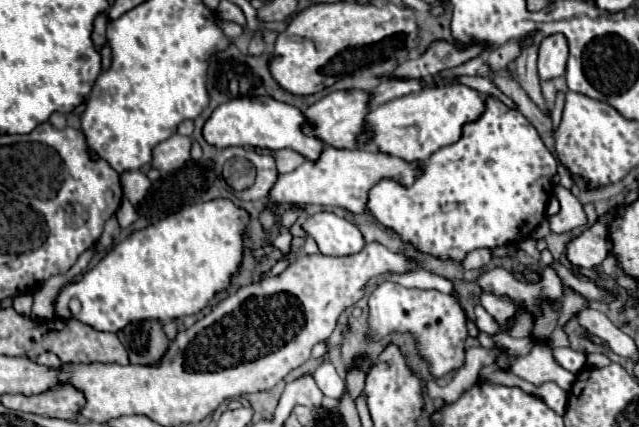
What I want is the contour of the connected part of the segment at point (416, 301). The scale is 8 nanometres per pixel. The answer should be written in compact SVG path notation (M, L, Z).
M383 280L369 296L369 320L367 320L367 340L379 342L389 334L403 332L409 334L419 350L419 356L429 366L435 378L457 370L463 364L467 328L465 312L453 296L441 294L437 290L403 288L391 280Z

